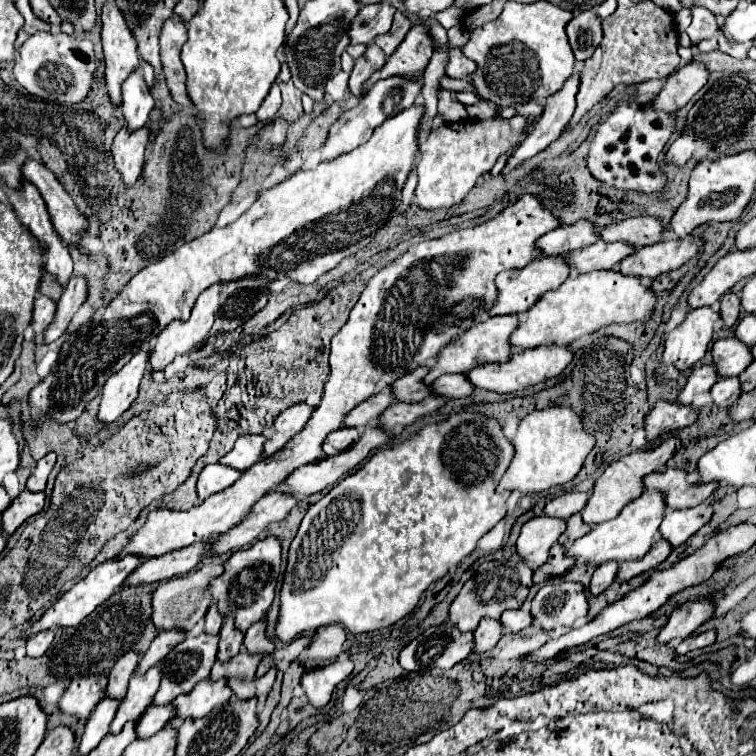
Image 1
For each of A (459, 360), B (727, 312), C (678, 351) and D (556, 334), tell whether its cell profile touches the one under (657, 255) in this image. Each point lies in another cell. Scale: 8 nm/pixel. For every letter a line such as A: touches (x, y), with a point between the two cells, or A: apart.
A: apart
B: apart
C: apart
D: touches (627, 274)

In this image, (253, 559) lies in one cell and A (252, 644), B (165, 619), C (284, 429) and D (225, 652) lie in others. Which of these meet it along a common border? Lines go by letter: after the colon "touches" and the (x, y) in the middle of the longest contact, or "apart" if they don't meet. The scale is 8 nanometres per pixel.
A: touches (253, 623)
B: touches (212, 581)
C: apart
D: touches (234, 624)

